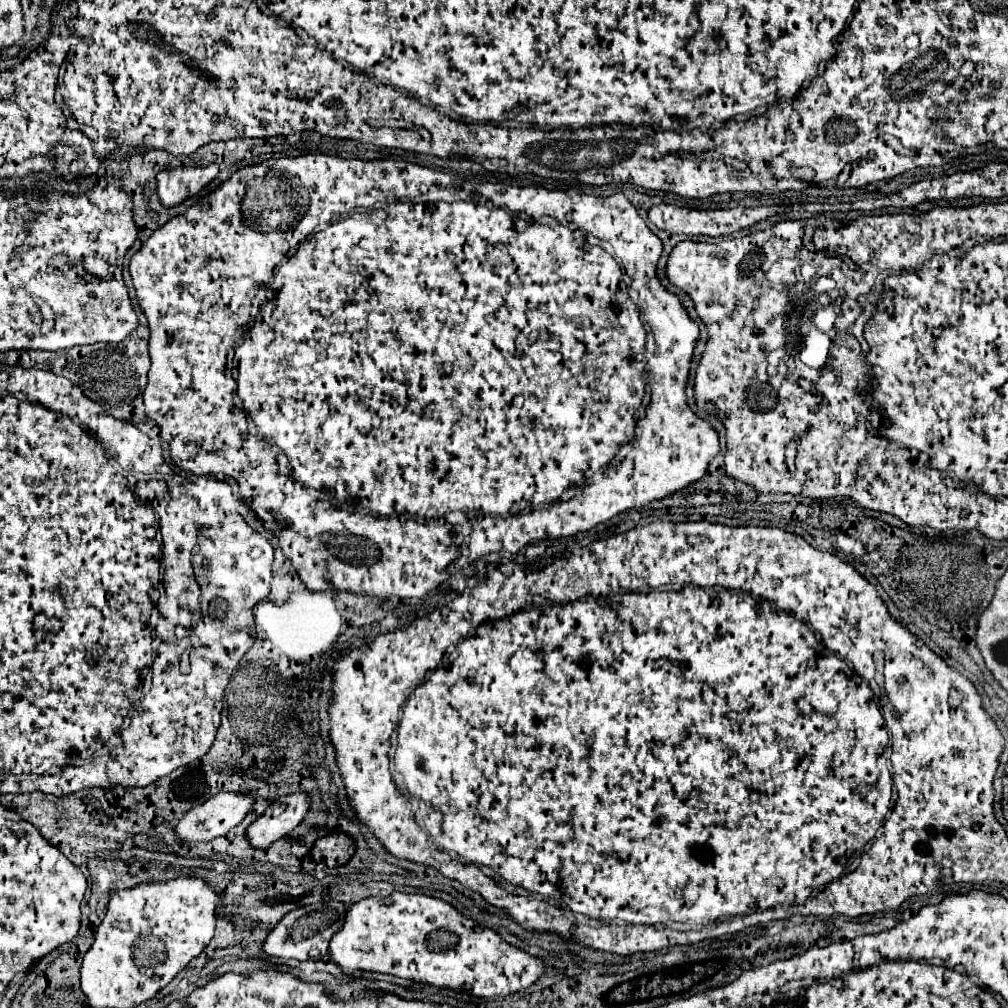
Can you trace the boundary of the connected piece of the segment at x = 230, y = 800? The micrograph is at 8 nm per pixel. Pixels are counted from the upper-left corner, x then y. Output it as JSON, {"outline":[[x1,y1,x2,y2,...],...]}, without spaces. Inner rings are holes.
{"outline":[[220,791,192,807,176,825,180,841,210,841,236,827,256,803,250,791]]}

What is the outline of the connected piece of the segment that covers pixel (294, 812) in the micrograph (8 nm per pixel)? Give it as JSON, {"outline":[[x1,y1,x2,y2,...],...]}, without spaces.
{"outline":[[304,791,276,799,262,817,248,827,248,839,252,847,268,849,270,843,288,835,298,827,304,815,310,811,310,795]]}

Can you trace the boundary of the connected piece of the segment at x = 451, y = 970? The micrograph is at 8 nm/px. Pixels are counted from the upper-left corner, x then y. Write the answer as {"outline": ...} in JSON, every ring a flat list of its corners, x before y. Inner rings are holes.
{"outline":[[396,891,388,897,366,897,354,903,346,915,344,927,330,941,330,953,346,975,352,975,354,969,392,973,396,977,414,979,436,987,468,991,476,997,496,997,516,993,520,989,530,987,540,975,546,973,546,965,540,957,534,957,522,949,512,947,496,931,478,927,474,919,466,917,450,903,436,897,428,897,424,893]]}

